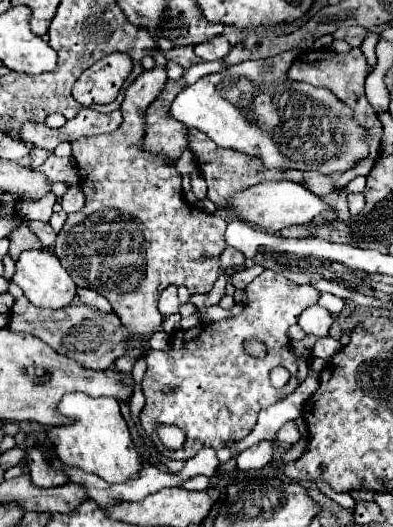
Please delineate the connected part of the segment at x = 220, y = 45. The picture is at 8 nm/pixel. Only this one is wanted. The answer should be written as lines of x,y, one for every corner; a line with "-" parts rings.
216,36
216,38
208,40
208,42
196,44
194,52
202,60
222,60
230,52
230,44
228,44
228,40
224,36

